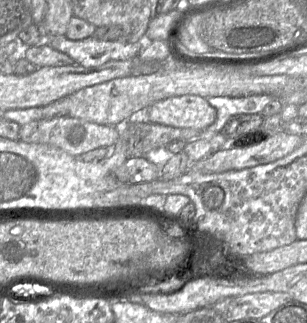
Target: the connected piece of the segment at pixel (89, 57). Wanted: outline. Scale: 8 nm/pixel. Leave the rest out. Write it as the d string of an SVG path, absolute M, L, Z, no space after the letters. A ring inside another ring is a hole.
M57 35L49 37L49 45L69 55L76 64L85 67L101 66L108 61L132 59L142 50L140 42L104 41L95 36L71 40L66 35Z

